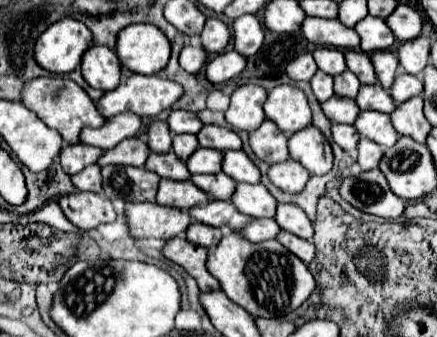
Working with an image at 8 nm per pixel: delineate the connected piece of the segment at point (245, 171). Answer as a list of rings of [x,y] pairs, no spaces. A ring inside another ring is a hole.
[[[239,149],[239,151],[227,151],[223,155],[223,171],[233,177],[237,183],[259,183],[261,181],[261,171],[259,167],[249,159],[249,155]]]

